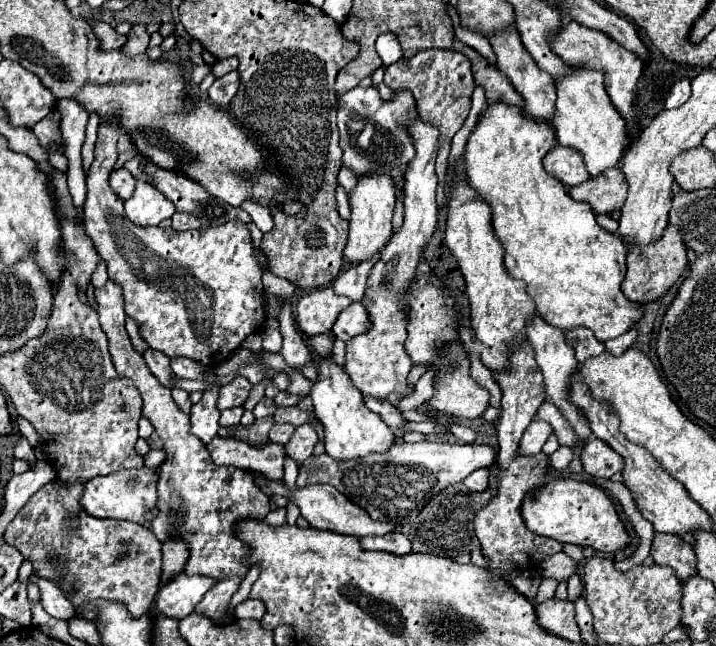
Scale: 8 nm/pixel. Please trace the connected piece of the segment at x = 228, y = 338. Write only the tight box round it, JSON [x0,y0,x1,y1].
[84,121,266,369]

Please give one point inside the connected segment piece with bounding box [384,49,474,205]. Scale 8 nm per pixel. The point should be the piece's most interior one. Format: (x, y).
(441, 81)

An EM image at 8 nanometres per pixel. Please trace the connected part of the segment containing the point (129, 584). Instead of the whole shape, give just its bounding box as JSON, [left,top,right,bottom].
[4,479,162,621]

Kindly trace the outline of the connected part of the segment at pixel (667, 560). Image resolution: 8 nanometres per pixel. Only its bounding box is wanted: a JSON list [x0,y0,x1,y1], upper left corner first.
[650,533,696,581]

